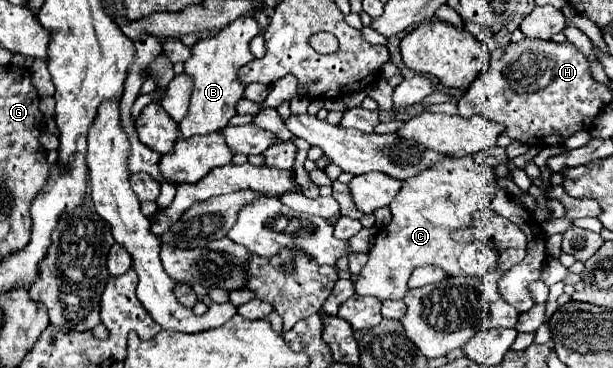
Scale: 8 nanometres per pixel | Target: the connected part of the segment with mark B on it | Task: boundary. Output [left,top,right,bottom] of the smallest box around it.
[179,16,259,138]

